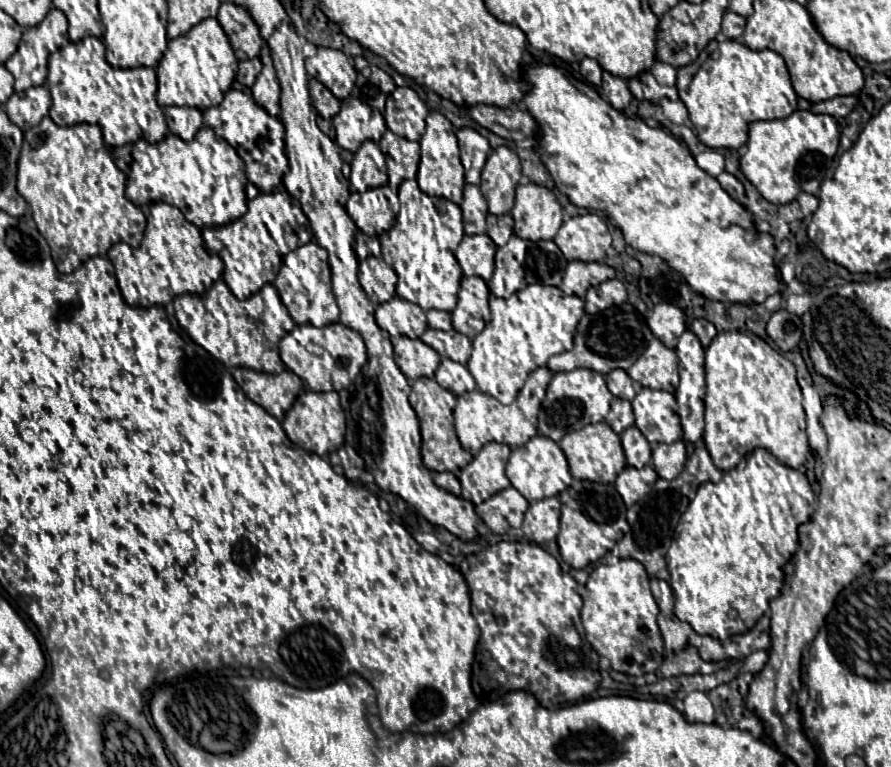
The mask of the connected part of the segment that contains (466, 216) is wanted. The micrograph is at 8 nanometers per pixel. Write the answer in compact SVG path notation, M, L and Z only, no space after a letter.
M467 184L463 190L463 202L461 202L461 212L463 212L463 224L465 224L465 234L483 234L487 224L487 200L483 198L479 186Z

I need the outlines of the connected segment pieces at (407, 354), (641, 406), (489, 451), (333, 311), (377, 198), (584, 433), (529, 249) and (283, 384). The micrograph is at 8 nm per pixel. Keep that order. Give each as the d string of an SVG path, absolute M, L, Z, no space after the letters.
M407 336L397 338L393 346L395 346L395 362L409 380L415 380L421 376L431 378L435 374L435 368L441 356L431 346L427 346L419 338L411 340Z
M643 388L631 404L635 412L635 426L651 444L681 440L683 430L679 424L679 414L673 406L673 394Z
M485 444L460 472L461 497L479 505L495 492L505 490L511 484L505 476L505 464L509 460L509 454L511 448L505 444Z
M309 242L309 244L299 246L297 250L289 252L283 259L285 259L284 264L281 266L281 272L279 272L277 280L273 282L273 286L277 288L281 302L289 310L295 324L325 326L325 324L339 322L340 311L335 302L333 290L331 290L331 270L329 270L329 262L327 262L327 252L317 242Z
M389 186L369 188L367 192L353 192L345 204L349 216L357 224L359 230L363 230L369 236L379 236L387 230L391 230L396 215L400 210L400 201L397 192L393 192Z
M605 422L589 424L589 426L583 426L581 430L573 430L565 434L559 440L559 446L567 456L569 470L575 480L591 480L591 482L609 484L609 482L615 482L617 474L625 468L625 454L621 448L621 440Z
M513 236L505 246L498 247L495 255L495 270L488 281L490 292L499 298L509 298L527 284L561 284L561 272L565 270L567 260L553 242L531 242Z
M235 368L233 378L249 400L265 408L277 420L283 420L285 412L293 404L293 398L297 398L303 388L303 382L291 370L267 374L251 368Z

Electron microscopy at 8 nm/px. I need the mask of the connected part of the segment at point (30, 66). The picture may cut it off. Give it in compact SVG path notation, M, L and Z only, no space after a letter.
M51 8L49 14L43 18L43 22L39 22L37 26L25 28L17 52L5 62L5 68L15 78L15 90L27 90L29 86L41 86L47 78L47 58L49 58L49 54L53 50L57 50L59 46L63 46L65 42L67 42L67 16L57 8Z

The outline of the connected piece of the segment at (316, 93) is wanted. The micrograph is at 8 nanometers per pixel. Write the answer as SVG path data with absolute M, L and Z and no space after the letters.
M315 78L309 80L309 94L311 94L311 104L313 104L313 108L315 108L325 120L331 120L331 118L337 114L341 102L339 102L319 80L315 80Z

